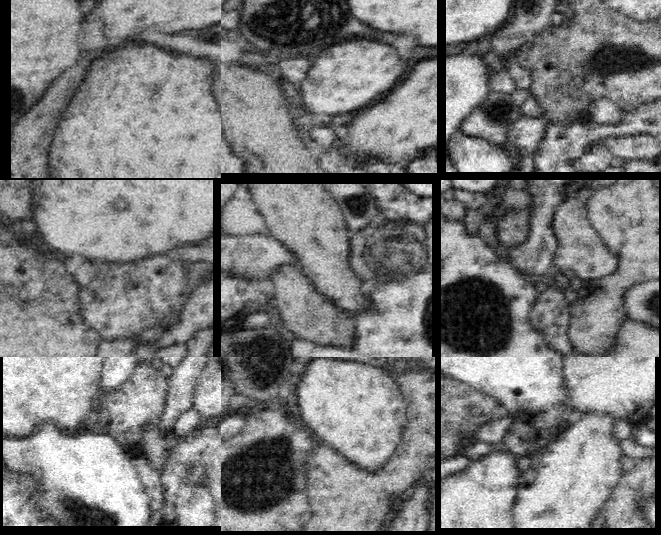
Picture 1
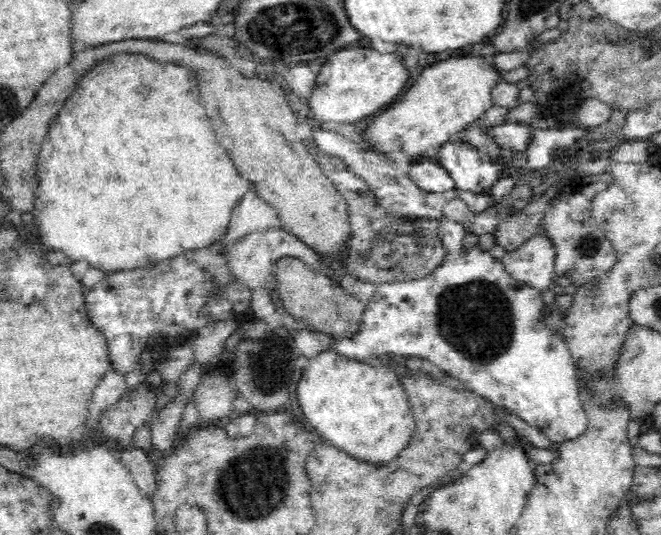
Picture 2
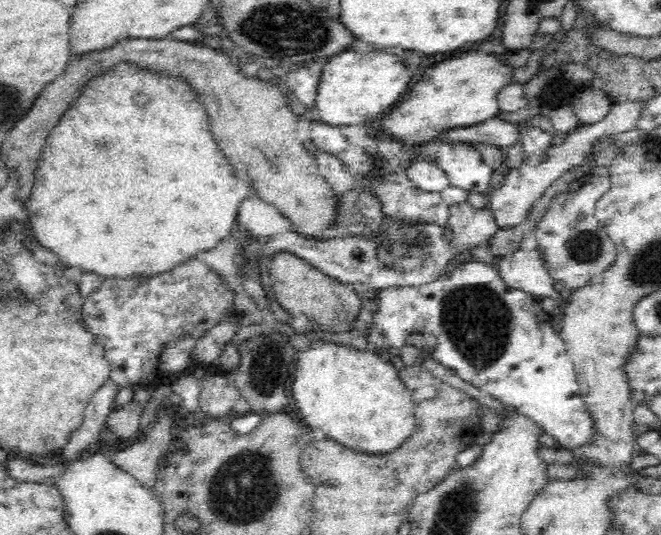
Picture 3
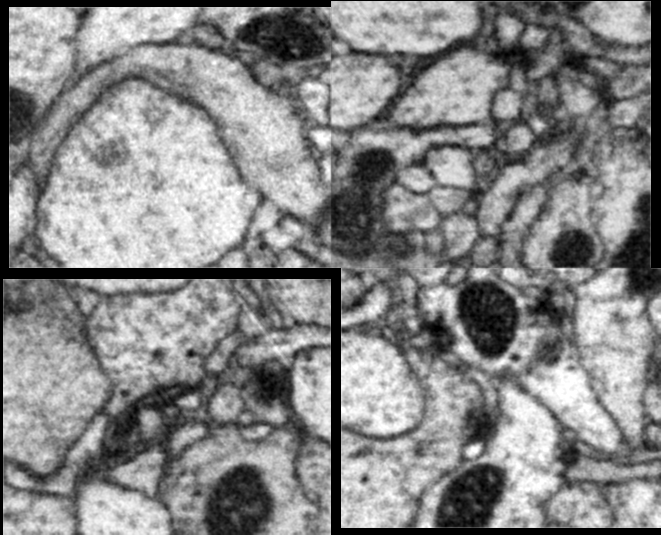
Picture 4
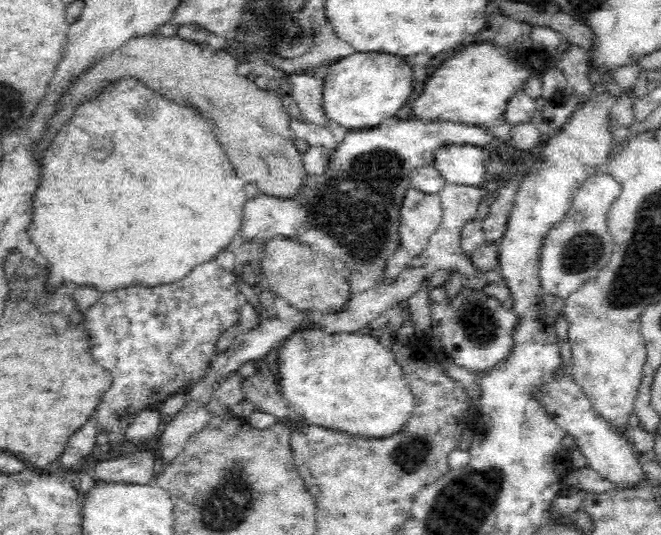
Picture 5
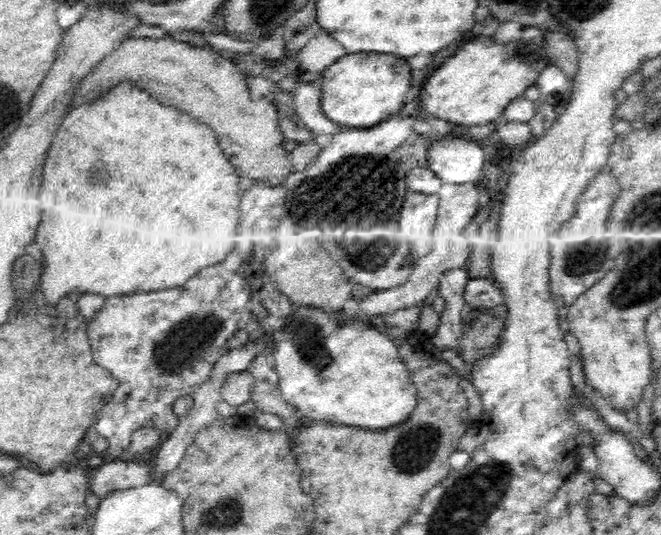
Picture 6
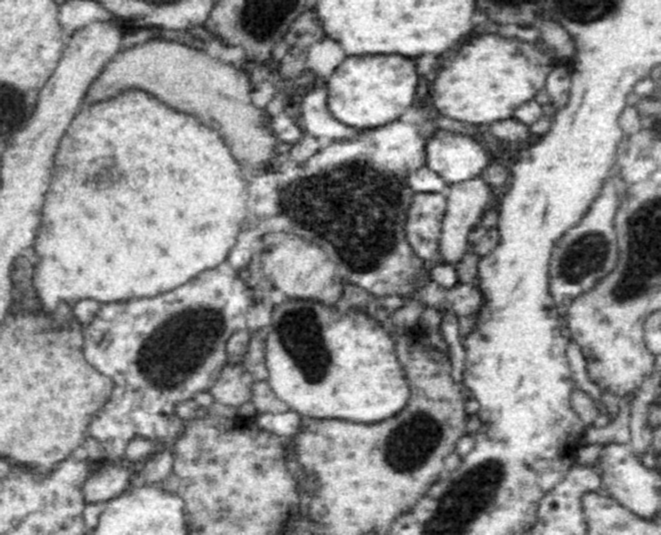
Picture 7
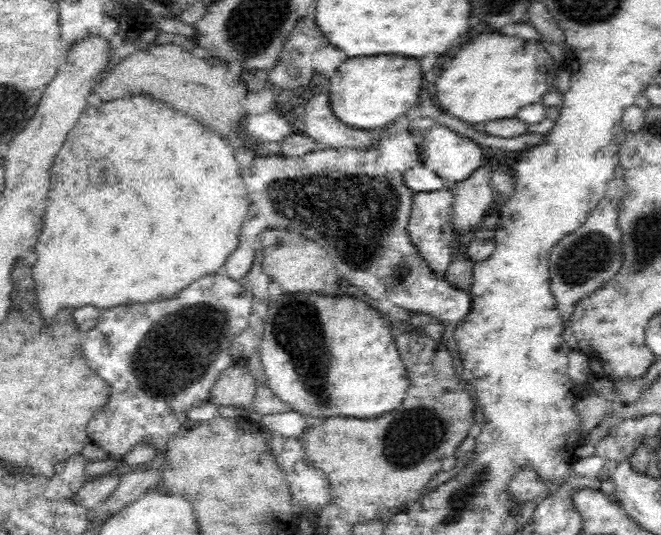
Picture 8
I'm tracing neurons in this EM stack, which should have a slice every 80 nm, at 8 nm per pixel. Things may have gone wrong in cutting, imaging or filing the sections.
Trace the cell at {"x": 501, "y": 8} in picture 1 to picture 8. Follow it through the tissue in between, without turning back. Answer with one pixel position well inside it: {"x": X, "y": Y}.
{"x": 403, "y": 8}

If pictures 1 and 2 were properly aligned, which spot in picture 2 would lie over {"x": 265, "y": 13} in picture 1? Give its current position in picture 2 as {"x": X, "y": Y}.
{"x": 269, "y": 19}

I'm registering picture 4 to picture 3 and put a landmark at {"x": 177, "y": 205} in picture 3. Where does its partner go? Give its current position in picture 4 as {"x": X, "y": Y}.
{"x": 186, "y": 211}

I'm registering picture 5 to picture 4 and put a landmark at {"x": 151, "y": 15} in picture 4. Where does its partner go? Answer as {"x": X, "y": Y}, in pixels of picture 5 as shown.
{"x": 142, "y": 9}

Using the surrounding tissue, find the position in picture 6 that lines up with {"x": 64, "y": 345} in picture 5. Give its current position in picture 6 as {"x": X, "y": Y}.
{"x": 68, "y": 345}

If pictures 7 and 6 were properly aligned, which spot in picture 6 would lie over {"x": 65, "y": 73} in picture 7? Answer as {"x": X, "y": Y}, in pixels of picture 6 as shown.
{"x": 61, "y": 73}

